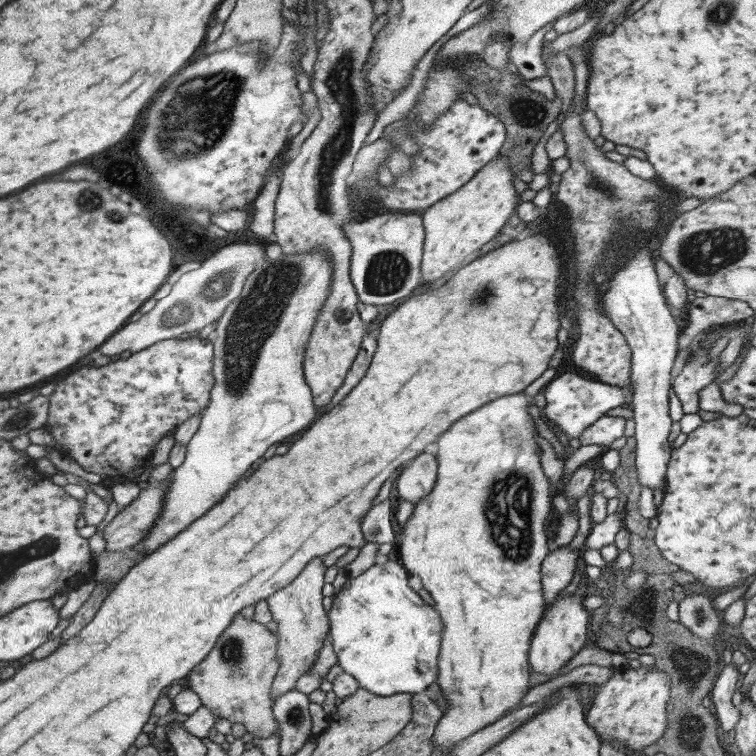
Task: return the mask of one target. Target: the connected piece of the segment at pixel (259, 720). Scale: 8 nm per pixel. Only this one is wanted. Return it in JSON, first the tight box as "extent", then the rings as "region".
{"extent":[186,613,281,740],"region":[[[239,613],[218,637],[209,655],[188,673],[186,685],[199,695],[201,704],[216,717],[243,724],[256,740],[266,739],[275,732],[280,740],[281,730],[273,717],[271,699],[273,680],[279,667],[277,644],[276,632],[270,632],[266,624]]]}

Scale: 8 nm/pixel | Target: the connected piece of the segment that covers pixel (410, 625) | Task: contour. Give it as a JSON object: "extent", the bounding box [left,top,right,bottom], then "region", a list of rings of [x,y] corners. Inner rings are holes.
{"extent":[327,557,444,696],"region":[[[396,557],[386,562],[386,564],[375,564],[370,566],[366,571],[362,572],[354,579],[349,579],[342,586],[342,589],[334,594],[332,607],[327,610],[327,617],[331,622],[330,634],[332,637],[332,644],[334,652],[338,658],[337,664],[343,668],[343,672],[351,674],[358,682],[359,685],[378,696],[392,696],[400,693],[419,693],[426,691],[428,686],[435,682],[436,674],[438,675],[438,657],[440,654],[440,643],[442,631],[444,630],[443,622],[439,613],[435,610],[433,605],[426,604],[421,596],[418,595],[413,589],[408,586],[408,578],[410,574],[405,569]]]}

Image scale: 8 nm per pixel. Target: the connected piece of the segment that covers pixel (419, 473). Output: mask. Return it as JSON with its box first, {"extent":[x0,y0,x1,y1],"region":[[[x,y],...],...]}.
{"extent":[396,451,437,505],"region":[[[425,451],[405,464],[396,480],[400,499],[415,505],[426,496],[436,484],[437,468],[437,457]]]}

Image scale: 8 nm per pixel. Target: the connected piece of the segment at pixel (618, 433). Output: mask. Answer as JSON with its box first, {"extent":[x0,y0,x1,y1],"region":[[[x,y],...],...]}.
{"extent":[578,415,626,446],"region":[[[603,415],[594,424],[582,431],[578,442],[580,442],[580,446],[588,446],[588,444],[608,446],[614,440],[625,435],[625,428],[626,419],[623,417]]]}

